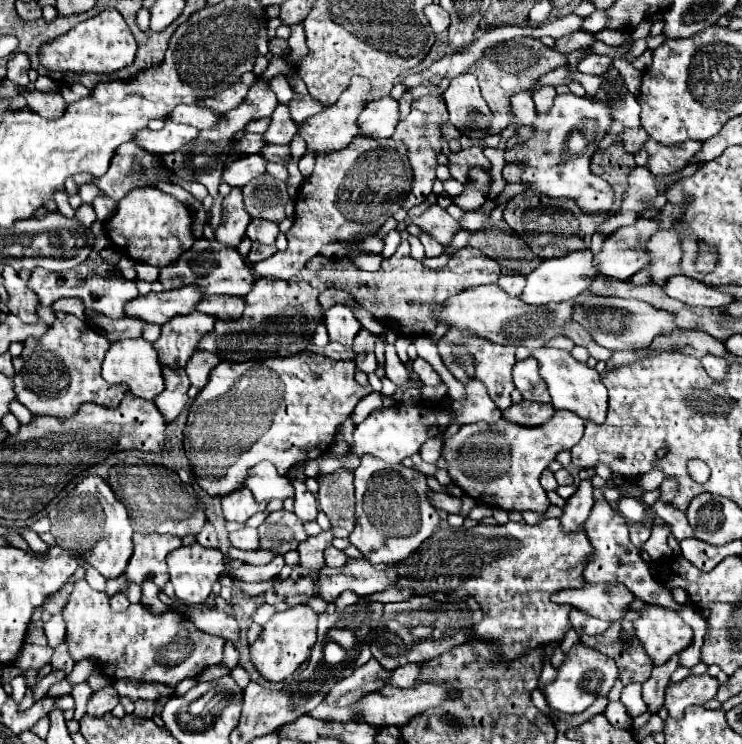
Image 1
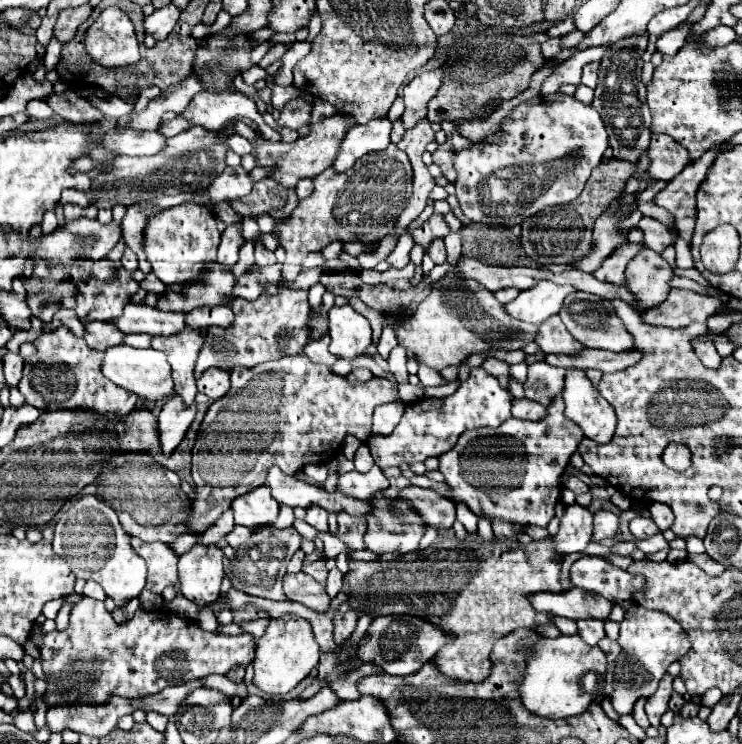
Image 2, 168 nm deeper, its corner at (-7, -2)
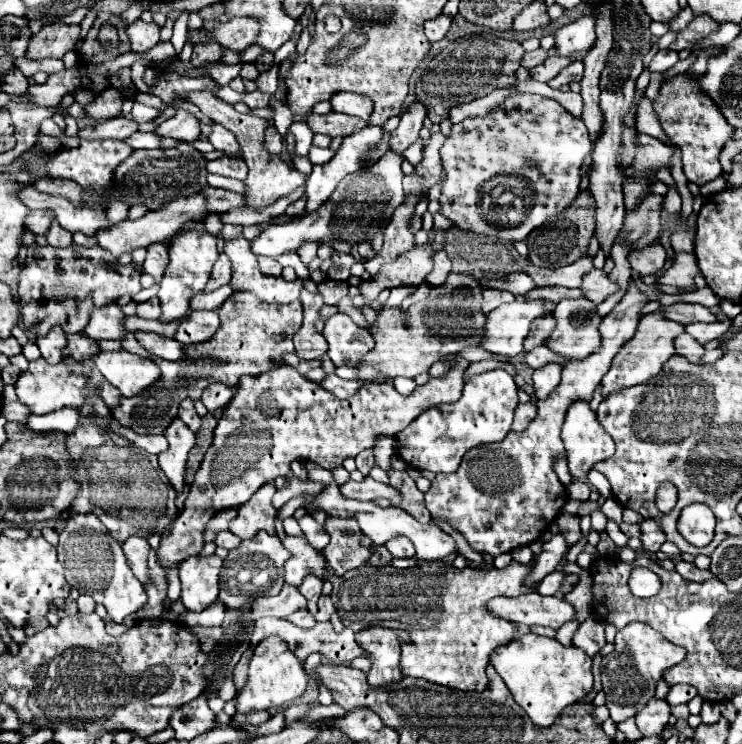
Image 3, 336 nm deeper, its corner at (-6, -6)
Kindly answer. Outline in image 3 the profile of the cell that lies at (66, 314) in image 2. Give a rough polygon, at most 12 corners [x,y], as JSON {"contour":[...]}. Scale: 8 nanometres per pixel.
{"contour":[[54,326],[36,336],[36,346],[50,364],[58,364],[66,348],[66,332]]}

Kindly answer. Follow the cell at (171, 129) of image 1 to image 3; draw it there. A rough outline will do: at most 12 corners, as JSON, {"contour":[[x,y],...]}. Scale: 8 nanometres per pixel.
{"contour":[[80,140],[48,164],[48,176],[84,188],[84,200],[112,184],[134,150],[120,140]]}

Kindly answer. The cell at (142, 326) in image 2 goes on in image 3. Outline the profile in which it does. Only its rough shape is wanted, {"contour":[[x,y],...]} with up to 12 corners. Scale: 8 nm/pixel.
{"contour":[[118,304],[92,310],[86,336],[126,338]]}

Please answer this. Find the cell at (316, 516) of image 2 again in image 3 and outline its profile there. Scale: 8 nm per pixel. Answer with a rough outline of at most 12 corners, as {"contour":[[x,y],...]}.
{"contour":[[304,514],[298,522],[306,540],[316,550],[330,542],[328,532]]}

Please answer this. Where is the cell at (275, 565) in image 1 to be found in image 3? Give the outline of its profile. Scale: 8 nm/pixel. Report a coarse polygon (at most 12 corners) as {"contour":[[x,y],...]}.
{"contour":[[284,538],[292,558],[284,581],[299,587],[306,574],[322,572],[322,556],[304,538]]}

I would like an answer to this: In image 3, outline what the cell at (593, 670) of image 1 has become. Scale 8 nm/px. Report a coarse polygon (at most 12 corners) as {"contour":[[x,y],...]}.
{"contour":[[532,632],[490,662],[536,726],[592,690],[592,658]]}

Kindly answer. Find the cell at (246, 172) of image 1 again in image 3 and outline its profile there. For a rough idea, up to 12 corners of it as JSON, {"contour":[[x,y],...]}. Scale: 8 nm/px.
{"contour":[[200,192],[94,234],[112,256],[166,242],[206,218]]}

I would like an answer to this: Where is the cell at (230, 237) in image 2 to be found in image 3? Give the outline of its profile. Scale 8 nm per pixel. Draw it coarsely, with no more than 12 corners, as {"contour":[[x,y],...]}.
{"contour":[[222,252],[212,268],[214,286],[230,284],[232,264]]}

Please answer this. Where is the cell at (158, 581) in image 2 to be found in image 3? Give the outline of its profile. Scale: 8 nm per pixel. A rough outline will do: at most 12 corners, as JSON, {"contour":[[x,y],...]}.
{"contour":[[132,536],[124,542],[128,566],[136,578],[150,582],[148,552],[144,538]]}

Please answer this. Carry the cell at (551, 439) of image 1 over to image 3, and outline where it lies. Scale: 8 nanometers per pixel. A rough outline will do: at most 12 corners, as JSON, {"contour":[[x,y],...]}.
{"contour":[[632,278],[602,348],[568,362],[524,432],[438,474],[426,508],[492,556],[566,504],[554,472],[572,400],[590,400],[648,296]]}

